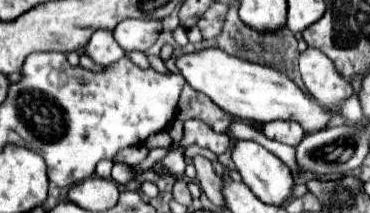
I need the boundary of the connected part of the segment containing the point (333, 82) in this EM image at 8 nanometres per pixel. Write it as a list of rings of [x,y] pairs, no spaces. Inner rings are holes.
[[[307,49],[299,57],[299,71],[309,93],[327,109],[337,109],[353,95],[351,83],[335,69],[333,61],[317,49]]]

